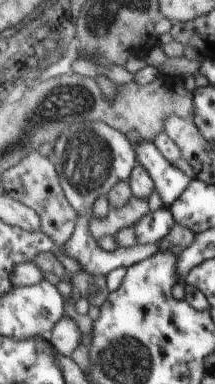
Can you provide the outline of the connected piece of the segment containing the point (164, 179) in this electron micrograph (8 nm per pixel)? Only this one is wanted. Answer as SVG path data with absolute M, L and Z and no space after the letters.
M138 140L134 144L136 144L138 163L150 176L153 189L160 196L163 206L169 208L170 204L188 186L190 178L186 177L182 171L171 166L171 163L156 150L152 141Z

